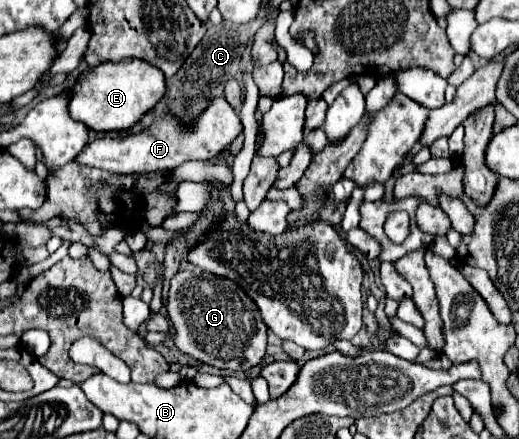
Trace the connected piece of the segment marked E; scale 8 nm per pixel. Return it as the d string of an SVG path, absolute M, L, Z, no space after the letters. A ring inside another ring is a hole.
M125 59L125 63L105 63L105 67L91 67L79 75L71 91L73 99L69 101L69 115L73 115L73 119L95 131L121 131L135 125L139 117L161 99L165 93L165 77L149 63Z

